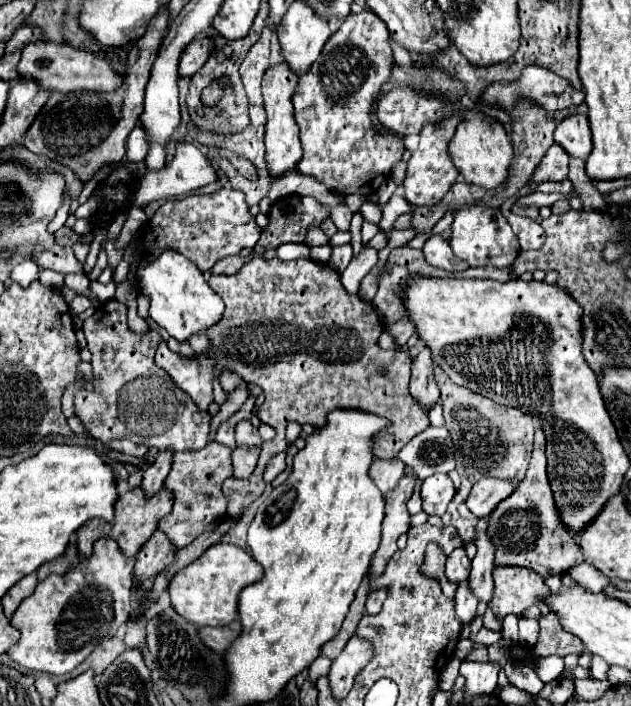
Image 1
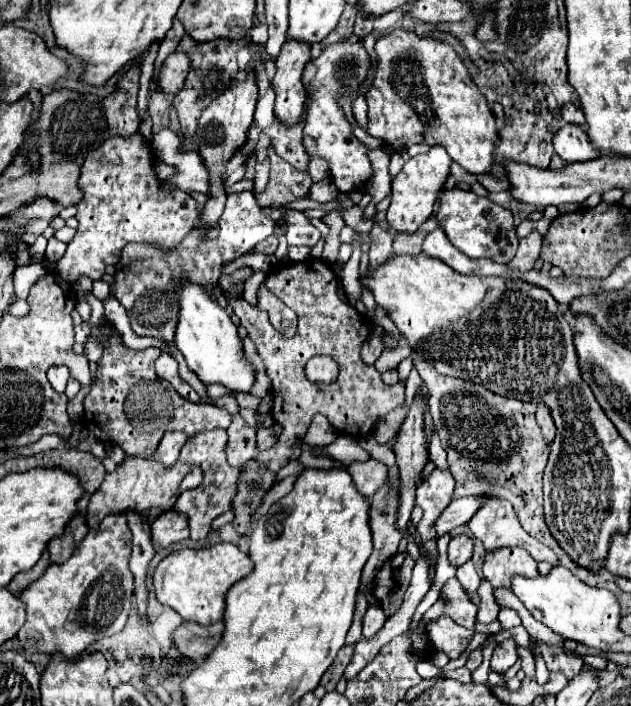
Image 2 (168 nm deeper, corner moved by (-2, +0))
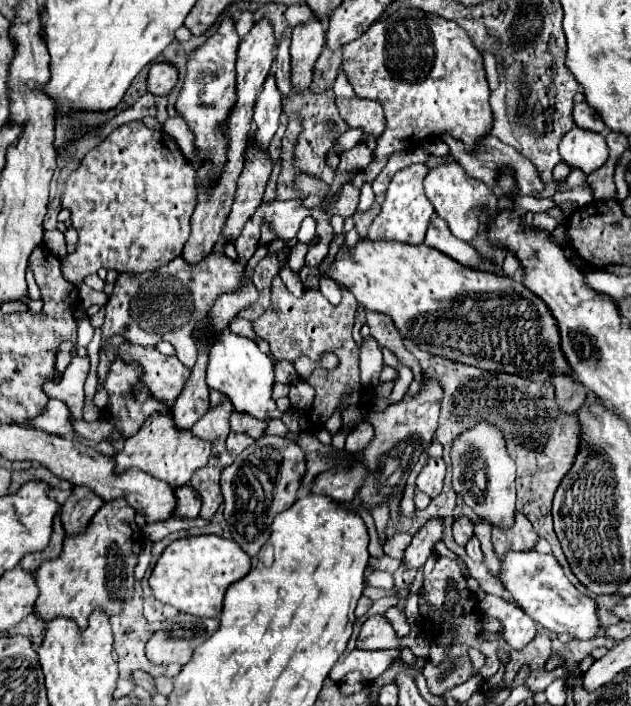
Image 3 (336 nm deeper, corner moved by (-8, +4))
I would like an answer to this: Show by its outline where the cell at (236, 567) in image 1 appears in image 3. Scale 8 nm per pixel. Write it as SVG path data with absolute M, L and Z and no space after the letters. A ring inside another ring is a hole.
M188 536L172 542L156 562L152 576L150 576L150 588L154 596L178 608L180 612L202 616L202 618L218 618L222 612L224 592L226 588L244 578L252 570L252 558L238 548L234 540L226 540L220 536Z

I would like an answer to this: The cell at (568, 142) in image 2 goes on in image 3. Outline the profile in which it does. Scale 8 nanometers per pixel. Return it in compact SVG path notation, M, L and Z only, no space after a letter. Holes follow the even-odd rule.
M574 126L560 140L560 156L572 168L594 172L608 160L608 146L602 134Z

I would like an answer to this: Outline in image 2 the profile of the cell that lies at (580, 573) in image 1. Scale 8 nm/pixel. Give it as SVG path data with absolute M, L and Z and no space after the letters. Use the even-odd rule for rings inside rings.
M484 494L482 506L476 510L476 514L474 514L472 520L468 522L468 526L470 526L470 530L472 530L472 536L478 538L478 540L484 544L486 550L496 550L496 548L504 548L504 546L524 544L524 548L526 548L528 552L532 552L532 556L534 556L538 562L540 562L540 560L546 560L546 562L550 562L552 566L556 566L556 562L558 562L556 554L554 554L548 546L544 546L542 542L538 542L536 538L532 538L532 536L520 526L518 516L516 516L516 512L514 512L514 508L512 508L512 504L510 504L508 500L500 500L498 496Z

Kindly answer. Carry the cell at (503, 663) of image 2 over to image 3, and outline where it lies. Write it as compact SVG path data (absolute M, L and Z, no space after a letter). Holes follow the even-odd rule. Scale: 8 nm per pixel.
M486 594L486 598L480 600L478 606L484 616L502 620L504 640L510 648L522 650L536 636L534 620L530 620L530 616L526 616L518 606L506 602L498 596L492 596L492 594Z

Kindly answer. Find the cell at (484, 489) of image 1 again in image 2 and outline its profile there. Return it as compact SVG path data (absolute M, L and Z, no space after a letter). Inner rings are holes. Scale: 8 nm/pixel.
M468 496L468 498L452 500L448 504L448 508L444 508L442 516L436 518L436 538L448 534L450 530L454 530L460 524L466 524L480 506L482 506L480 496Z

